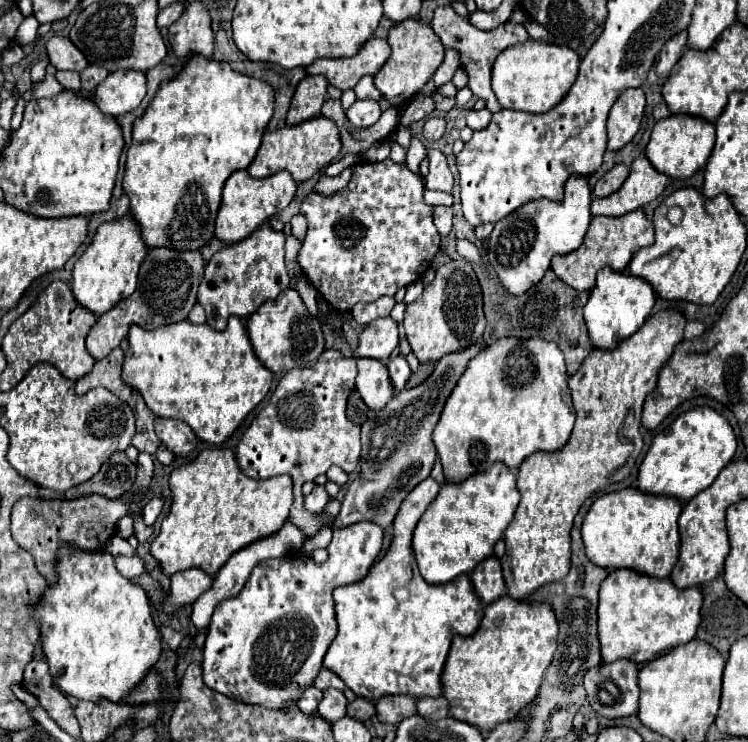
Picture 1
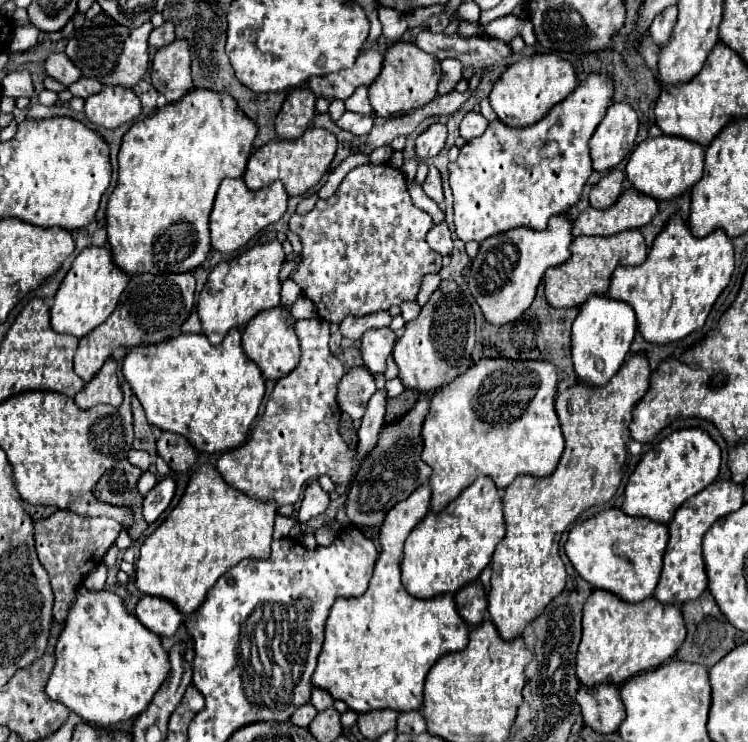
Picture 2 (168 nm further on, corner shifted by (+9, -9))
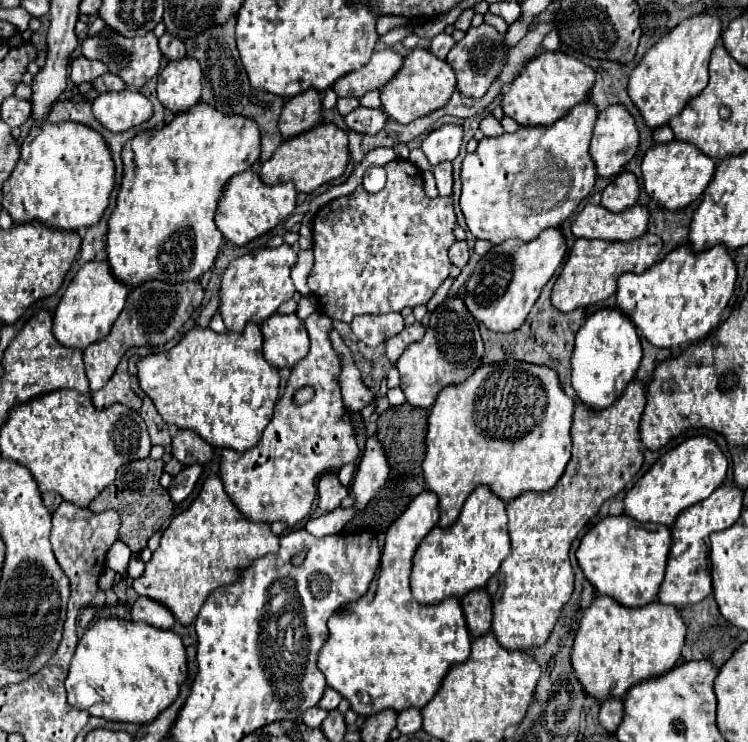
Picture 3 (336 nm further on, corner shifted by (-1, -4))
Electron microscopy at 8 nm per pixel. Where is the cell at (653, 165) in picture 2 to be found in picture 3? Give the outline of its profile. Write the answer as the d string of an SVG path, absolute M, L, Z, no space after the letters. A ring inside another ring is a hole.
M670 141L670 143L656 143L652 145L644 159L642 159L642 179L646 193L666 209L682 209L694 199L698 199L704 189L708 187L716 169L716 161L704 155L698 147L686 141Z

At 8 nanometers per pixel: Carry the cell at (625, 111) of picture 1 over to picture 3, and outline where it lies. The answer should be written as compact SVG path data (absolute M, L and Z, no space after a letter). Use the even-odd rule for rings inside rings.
M610 105L608 109L600 111L594 127L592 143L590 143L590 155L596 163L596 171L600 177L608 179L612 175L618 175L624 169L624 165L636 155L638 145L640 145L640 133L638 133L636 121L624 105Z

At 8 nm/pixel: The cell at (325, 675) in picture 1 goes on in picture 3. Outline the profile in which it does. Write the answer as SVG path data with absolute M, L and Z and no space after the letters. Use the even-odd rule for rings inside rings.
M326 687L326 691L324 691L324 697L320 699L320 703L318 703L318 705L320 705L322 709L330 711L330 709L336 709L340 701L342 701L342 697L340 697L336 691L332 691L332 687Z

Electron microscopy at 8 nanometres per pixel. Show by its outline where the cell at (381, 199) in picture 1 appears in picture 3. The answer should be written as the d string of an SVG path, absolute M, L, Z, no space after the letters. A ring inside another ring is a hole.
M394 159L384 169L388 181L380 193L368 193L360 185L350 195L326 203L312 221L314 267L308 275L308 287L318 297L322 311L344 323L350 323L358 315L384 315L428 303L450 273L448 247L456 241L452 233L456 225L452 197L428 199L422 187L422 171L412 161Z

